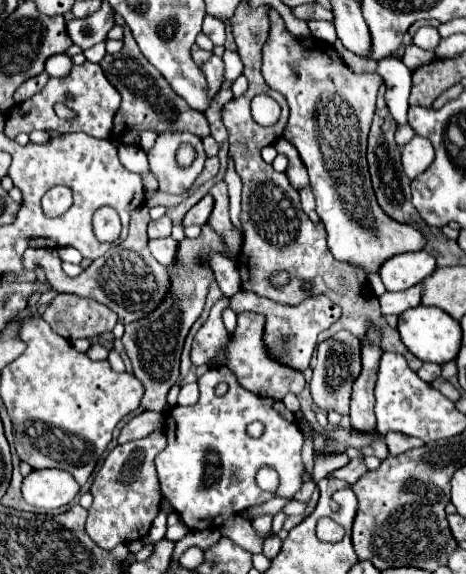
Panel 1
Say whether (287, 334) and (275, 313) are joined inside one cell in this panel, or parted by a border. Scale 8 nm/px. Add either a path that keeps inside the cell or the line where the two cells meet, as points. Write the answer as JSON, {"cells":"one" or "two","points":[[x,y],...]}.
{"cells":"one","points":[[271,317]]}

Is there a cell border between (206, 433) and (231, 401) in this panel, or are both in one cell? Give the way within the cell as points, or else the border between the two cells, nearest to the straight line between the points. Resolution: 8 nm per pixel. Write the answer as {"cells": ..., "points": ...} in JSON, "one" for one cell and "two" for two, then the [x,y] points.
{"cells":"one","points":[[232,417]]}

